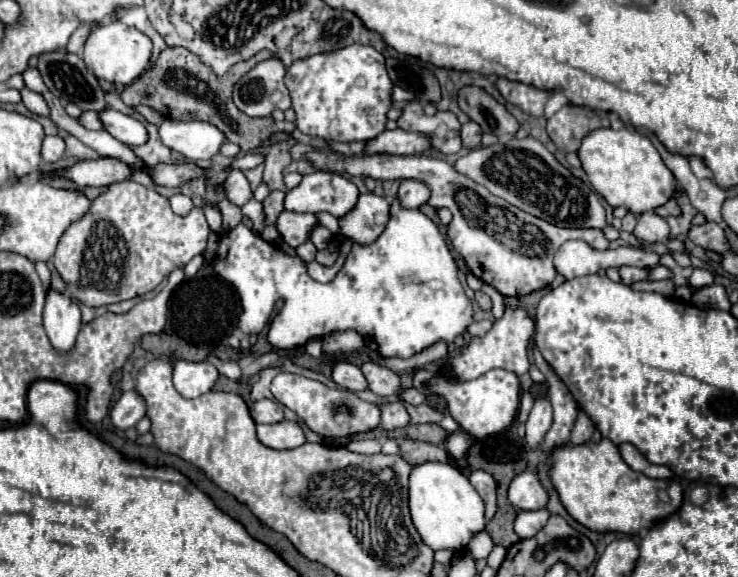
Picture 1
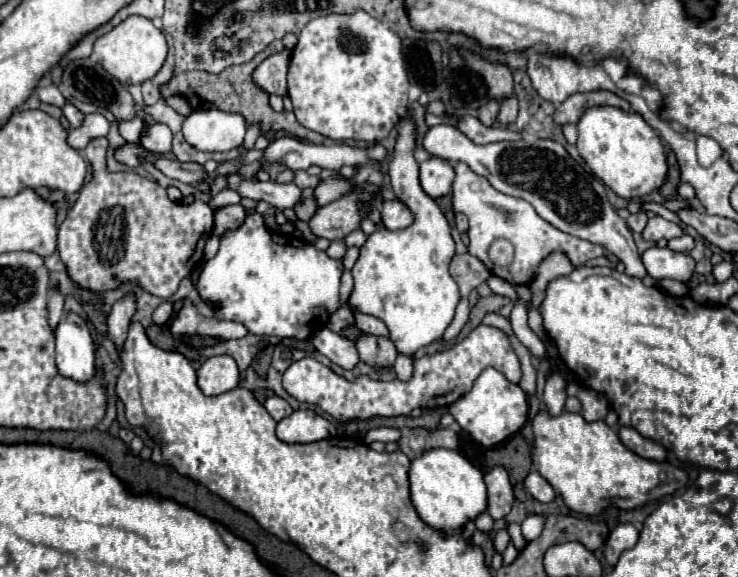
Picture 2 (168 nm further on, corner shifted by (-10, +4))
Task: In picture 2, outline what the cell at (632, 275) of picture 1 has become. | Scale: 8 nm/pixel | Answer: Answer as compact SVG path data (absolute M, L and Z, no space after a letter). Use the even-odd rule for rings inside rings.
M437 125L427 131L423 139L423 147L431 155L443 157L451 163L457 161L467 163L477 175L483 175L497 191L529 201L535 207L535 211L557 229L571 233L579 239L585 239L589 243L601 245L605 251L617 255L619 261L625 265L627 275L639 279L647 275L645 265L633 243L631 231L627 223L611 207L603 183L595 175L587 173L565 151L561 143L549 139L537 139L531 143L521 139L521 141L477 145L471 139L467 139L457 127Z

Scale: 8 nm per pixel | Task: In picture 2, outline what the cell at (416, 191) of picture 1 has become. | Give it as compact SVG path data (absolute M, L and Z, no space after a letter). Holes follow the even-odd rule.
M429 157L419 167L421 167L421 187L429 197L437 199L451 191L455 169L447 159Z

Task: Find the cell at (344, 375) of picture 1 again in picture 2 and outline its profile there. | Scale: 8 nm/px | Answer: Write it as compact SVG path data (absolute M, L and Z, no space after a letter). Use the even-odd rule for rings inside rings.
M327 327L319 329L313 335L313 345L319 353L323 353L327 359L341 365L343 369L353 369L359 363L359 353L355 349L355 343Z

